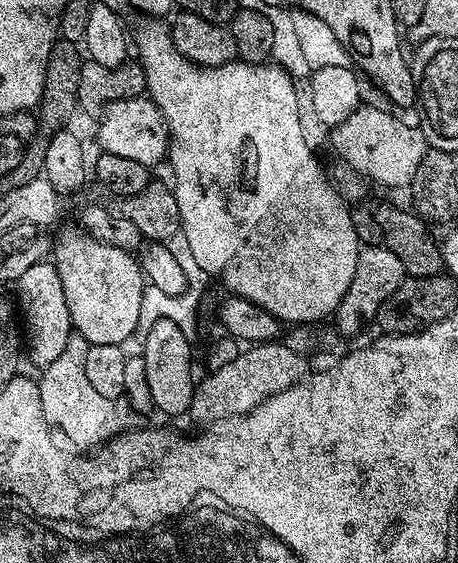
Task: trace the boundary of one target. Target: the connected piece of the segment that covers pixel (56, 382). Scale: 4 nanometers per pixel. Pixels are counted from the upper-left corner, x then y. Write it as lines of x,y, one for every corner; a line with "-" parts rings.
70,336
63,354
41,370
42,377
38,381
40,403
47,421
59,434
62,432
71,437
82,451
93,450
140,425
140,414
131,404
126,408
126,417
122,417
122,399
100,395
100,391
95,391
92,383
88,383
88,375
84,375
84,359
88,359
90,346
83,337

